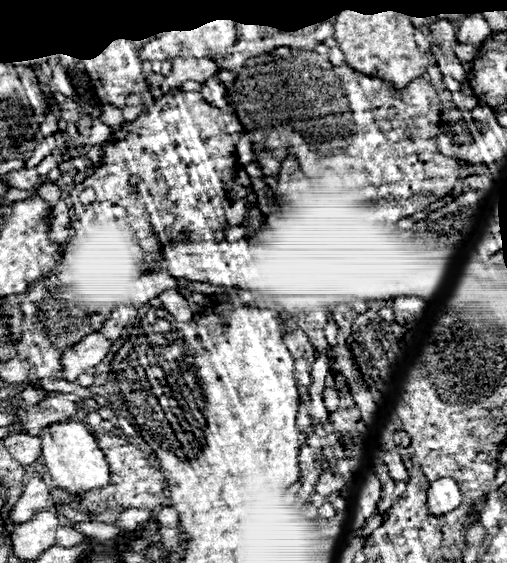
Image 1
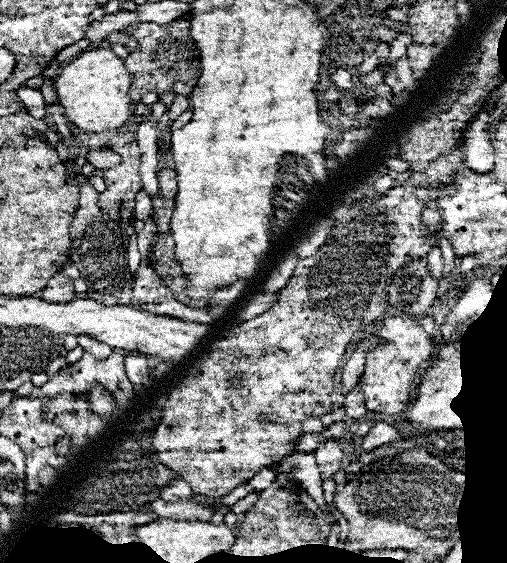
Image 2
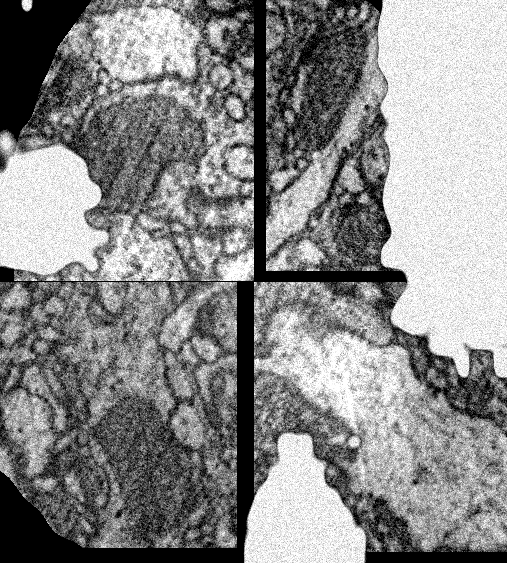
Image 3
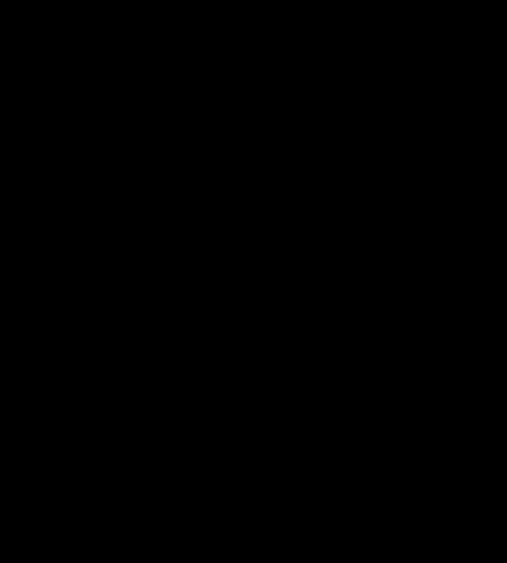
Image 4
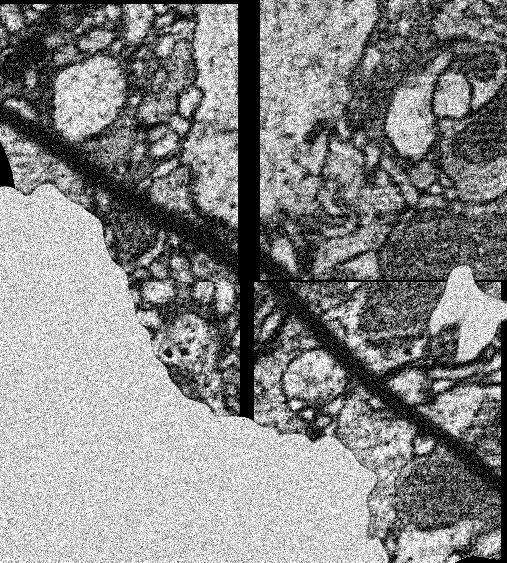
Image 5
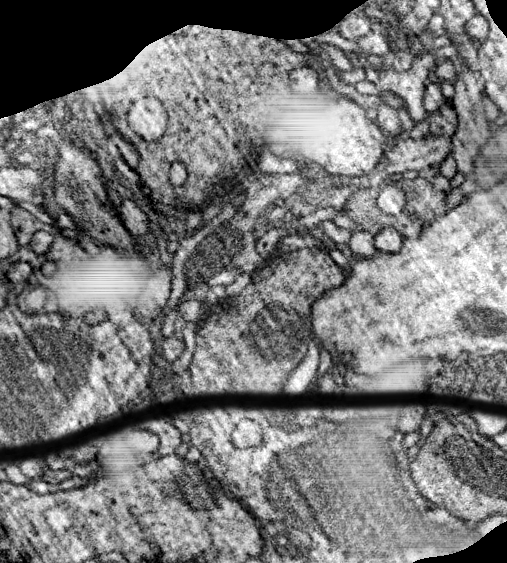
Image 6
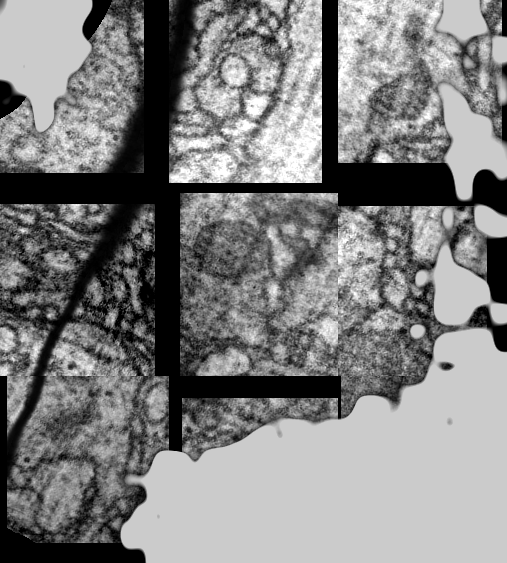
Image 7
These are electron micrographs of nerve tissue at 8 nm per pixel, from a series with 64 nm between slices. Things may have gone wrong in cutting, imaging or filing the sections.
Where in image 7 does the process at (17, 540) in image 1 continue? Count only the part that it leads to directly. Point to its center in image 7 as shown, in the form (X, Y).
(472, 252)

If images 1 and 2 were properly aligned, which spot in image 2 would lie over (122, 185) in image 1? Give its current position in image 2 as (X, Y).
(283, 410)

